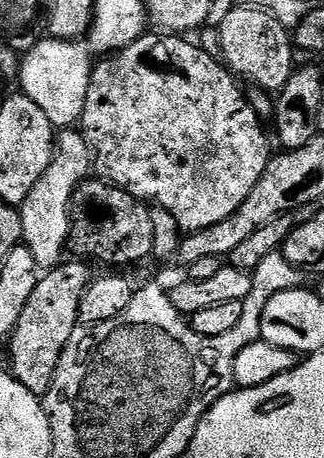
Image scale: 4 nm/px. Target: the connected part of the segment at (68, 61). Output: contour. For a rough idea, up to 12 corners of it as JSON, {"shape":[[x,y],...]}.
{"shape":[[42,38],[24,52],[20,90],[69,129],[87,101],[85,41]]}

